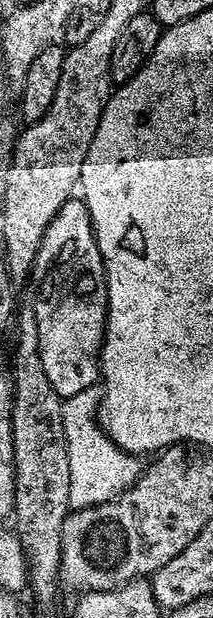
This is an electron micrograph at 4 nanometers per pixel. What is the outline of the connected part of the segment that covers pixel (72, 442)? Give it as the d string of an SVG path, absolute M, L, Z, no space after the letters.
M96 388L63 399L62 424L70 456L70 507L78 510L116 498L123 490L129 490L142 473L141 459L115 446L105 434L98 421L101 401L101 391Z

